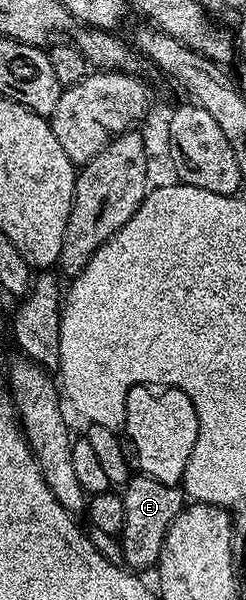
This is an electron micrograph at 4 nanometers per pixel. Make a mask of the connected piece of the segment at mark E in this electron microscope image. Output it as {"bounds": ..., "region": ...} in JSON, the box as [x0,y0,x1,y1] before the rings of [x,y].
{"bounds":[118,473,186,573],"region":[[[143,473],[133,474],[128,482],[123,484],[122,494],[126,505],[126,525],[122,525],[118,536],[118,551],[121,556],[124,554],[125,560],[123,559],[123,562],[133,572],[144,573],[147,567],[155,568],[159,564],[164,538],[174,521],[174,517],[178,517],[184,510],[186,496],[179,486],[162,485],[162,481],[154,481],[149,475]]]}

